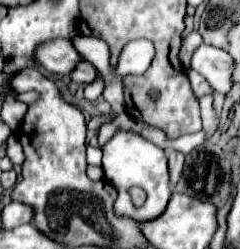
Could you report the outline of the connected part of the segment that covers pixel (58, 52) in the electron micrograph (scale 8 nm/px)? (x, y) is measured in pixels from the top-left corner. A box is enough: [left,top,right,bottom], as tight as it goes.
[35,38,85,74]

